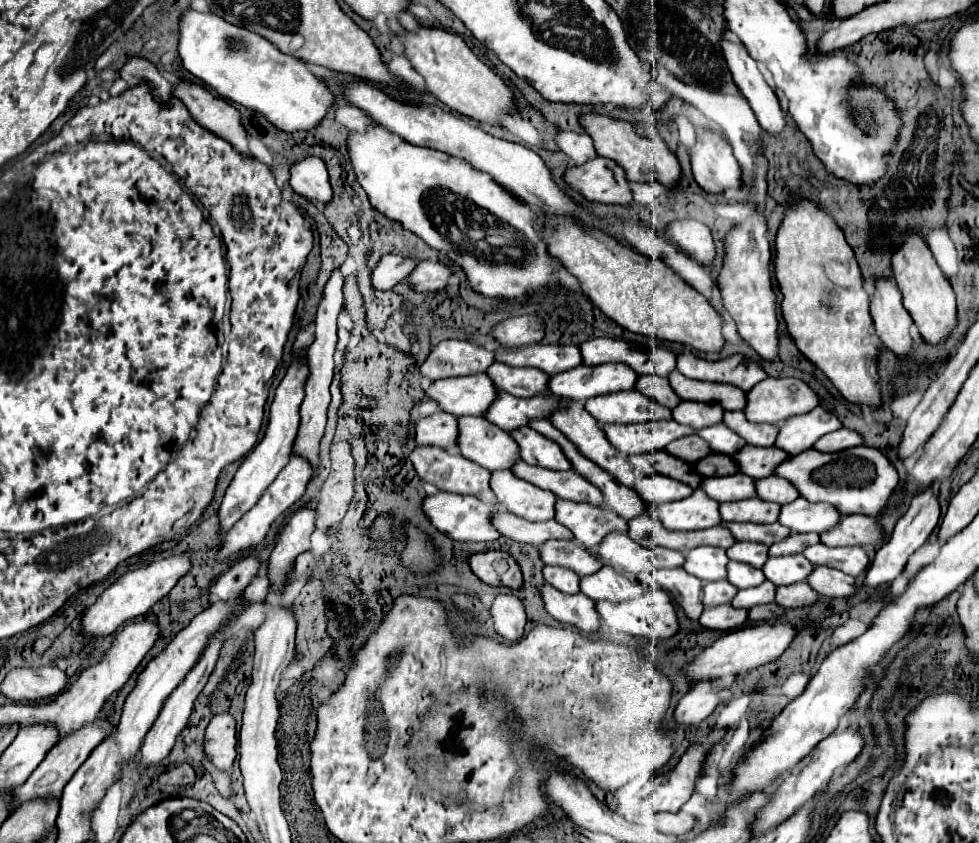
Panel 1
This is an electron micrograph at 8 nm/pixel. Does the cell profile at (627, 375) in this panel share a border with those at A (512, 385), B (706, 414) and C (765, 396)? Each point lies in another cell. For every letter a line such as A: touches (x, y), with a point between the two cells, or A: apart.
A: touches (547, 383)
B: apart
C: apart

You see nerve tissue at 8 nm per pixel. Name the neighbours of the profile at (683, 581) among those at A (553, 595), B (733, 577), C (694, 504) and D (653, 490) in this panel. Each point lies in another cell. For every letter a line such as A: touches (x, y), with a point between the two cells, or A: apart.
A: apart
B: apart
C: apart
D: apart

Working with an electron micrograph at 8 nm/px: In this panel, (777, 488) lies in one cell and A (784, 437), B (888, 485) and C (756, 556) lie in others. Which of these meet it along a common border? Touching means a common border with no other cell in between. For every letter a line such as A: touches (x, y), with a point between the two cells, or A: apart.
A: apart
B: touches (788, 483)
C: apart

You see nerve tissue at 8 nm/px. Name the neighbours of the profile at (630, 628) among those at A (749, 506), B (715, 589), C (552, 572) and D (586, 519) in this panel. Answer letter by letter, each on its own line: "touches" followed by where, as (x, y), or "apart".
A: apart
B: apart
C: apart
D: apart

